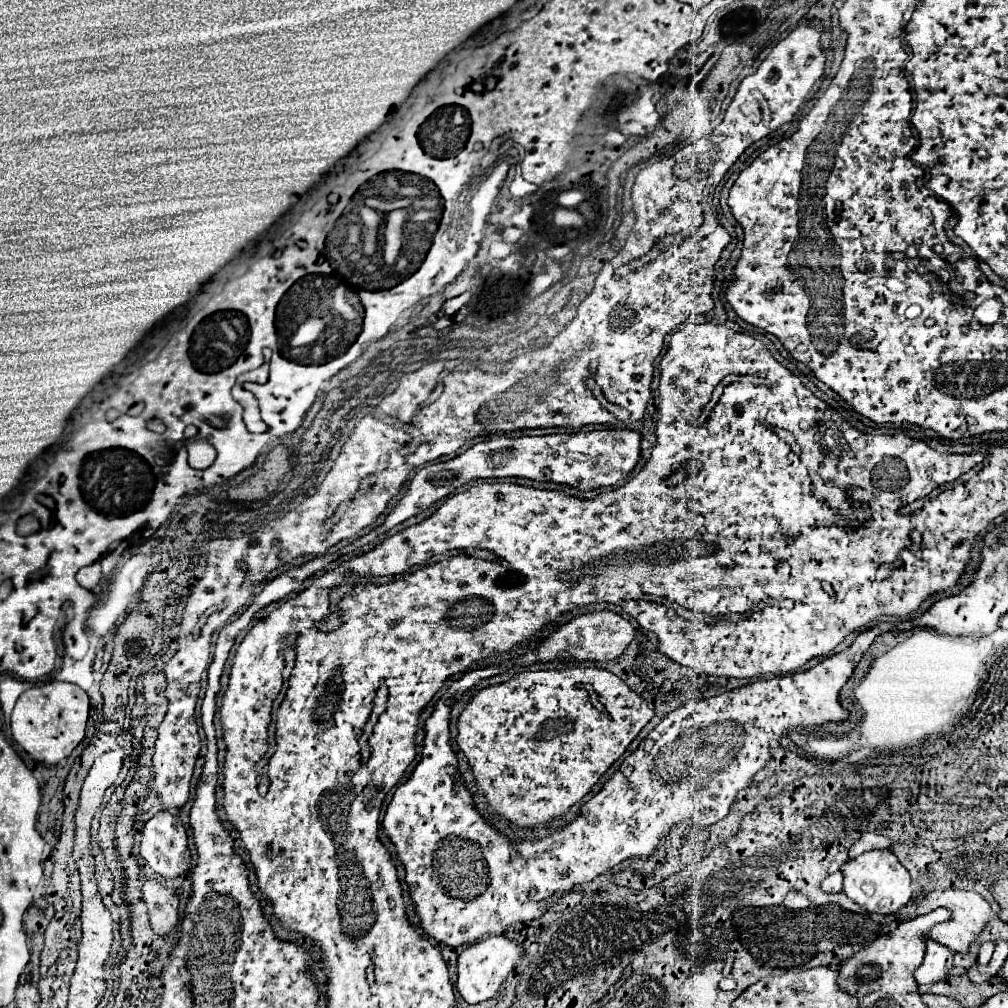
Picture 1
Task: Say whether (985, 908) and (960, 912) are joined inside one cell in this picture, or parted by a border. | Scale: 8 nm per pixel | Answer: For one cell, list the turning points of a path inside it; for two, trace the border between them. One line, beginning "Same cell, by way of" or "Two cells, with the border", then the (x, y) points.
Same cell, by way of (973, 913)

